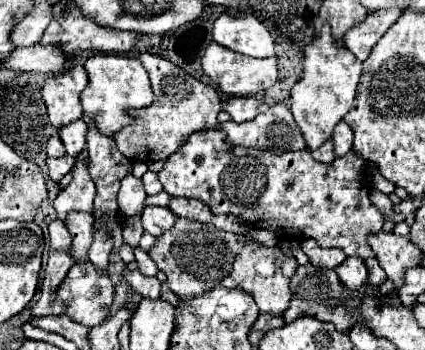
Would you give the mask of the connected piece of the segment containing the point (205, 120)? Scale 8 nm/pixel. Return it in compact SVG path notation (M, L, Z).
M147 52L141 54L141 64L151 78L155 102L139 112L139 118L143 118L141 124L131 124L115 134L115 142L121 154L125 154L131 160L143 162L165 160L169 154L177 152L181 142L191 134L199 130L215 130L219 126L217 114L221 110L221 100L209 84L195 80L169 60Z

